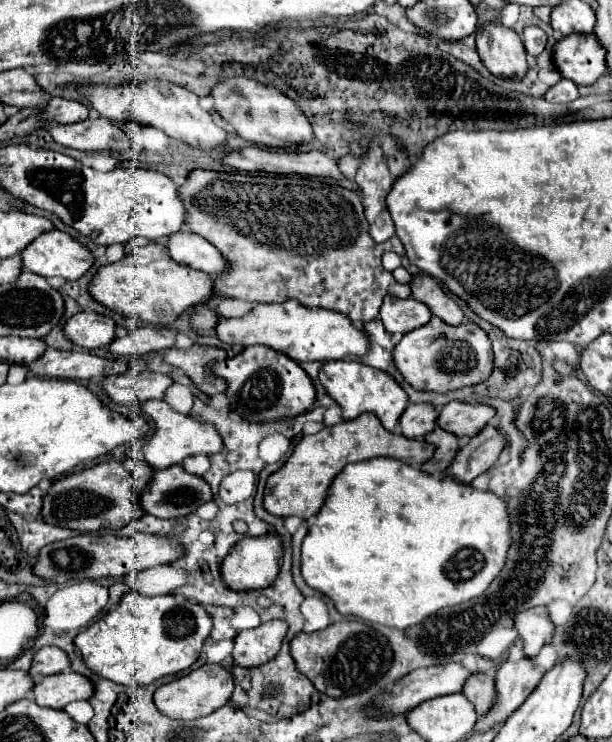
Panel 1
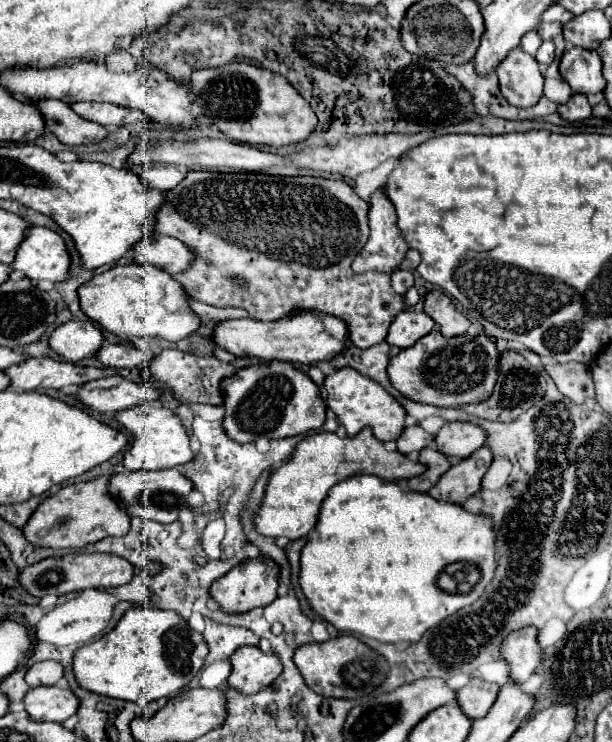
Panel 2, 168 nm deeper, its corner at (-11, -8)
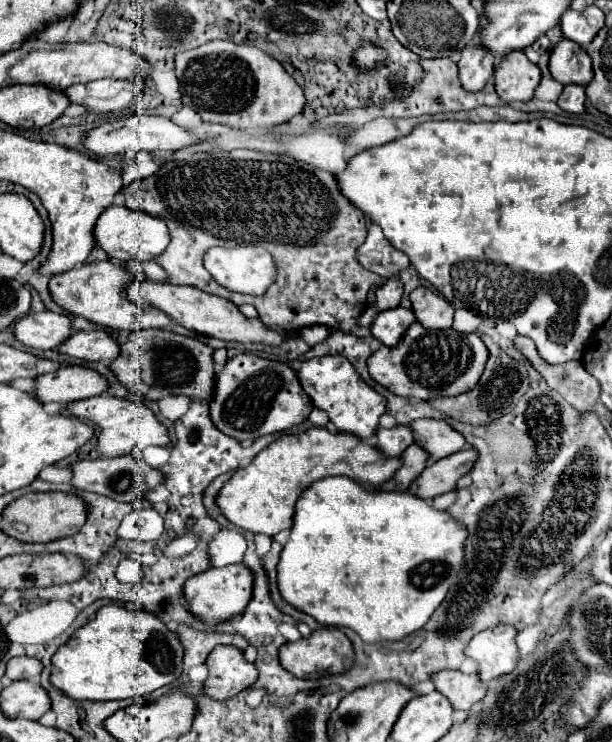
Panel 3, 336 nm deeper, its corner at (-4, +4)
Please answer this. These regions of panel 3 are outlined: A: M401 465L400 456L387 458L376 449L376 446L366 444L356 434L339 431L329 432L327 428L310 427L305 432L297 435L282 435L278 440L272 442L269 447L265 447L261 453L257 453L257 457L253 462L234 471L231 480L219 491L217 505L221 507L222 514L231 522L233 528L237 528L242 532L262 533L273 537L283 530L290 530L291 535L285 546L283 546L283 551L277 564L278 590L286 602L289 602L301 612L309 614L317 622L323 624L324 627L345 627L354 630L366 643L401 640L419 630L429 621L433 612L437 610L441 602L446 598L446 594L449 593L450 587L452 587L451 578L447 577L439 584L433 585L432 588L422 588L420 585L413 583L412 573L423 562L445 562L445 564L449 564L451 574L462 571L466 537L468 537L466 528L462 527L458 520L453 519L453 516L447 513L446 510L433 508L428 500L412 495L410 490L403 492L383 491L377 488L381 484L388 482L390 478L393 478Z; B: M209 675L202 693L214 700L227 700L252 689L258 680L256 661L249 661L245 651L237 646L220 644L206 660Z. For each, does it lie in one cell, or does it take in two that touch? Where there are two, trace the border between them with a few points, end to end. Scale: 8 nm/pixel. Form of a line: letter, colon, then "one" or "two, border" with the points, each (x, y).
A: two, border (376, 488), (363, 485), (347, 475), (327, 476), (317, 479), (296, 501), (290, 529)
B: one

